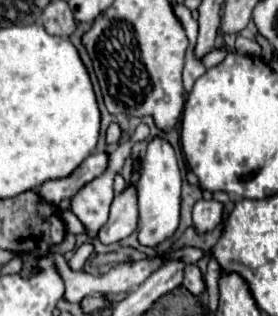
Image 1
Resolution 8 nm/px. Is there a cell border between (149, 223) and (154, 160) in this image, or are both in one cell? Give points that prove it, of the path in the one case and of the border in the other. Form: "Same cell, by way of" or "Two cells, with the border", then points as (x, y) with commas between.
Same cell, by way of (152, 190)

